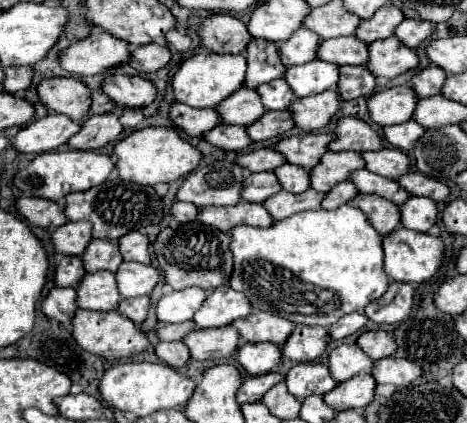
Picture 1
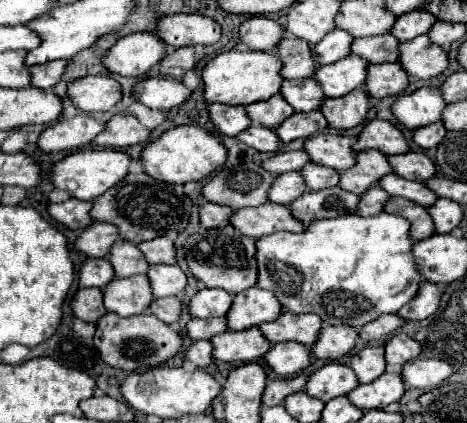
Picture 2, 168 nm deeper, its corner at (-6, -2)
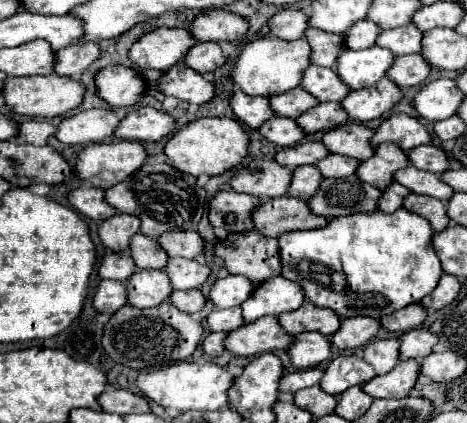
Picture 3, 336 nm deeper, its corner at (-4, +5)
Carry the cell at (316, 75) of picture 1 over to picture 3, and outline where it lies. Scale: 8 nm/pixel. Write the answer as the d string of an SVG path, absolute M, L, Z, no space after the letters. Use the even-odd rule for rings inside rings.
M380 46L358 52L342 50L336 60L336 72L350 90L360 90L366 86L374 86L392 66L392 60L392 52Z

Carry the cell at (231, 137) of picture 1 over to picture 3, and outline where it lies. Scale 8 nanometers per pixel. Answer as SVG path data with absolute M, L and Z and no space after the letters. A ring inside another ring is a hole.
M274 116L274 120L266 120L258 132L276 146L294 146L304 138L304 132L290 118Z

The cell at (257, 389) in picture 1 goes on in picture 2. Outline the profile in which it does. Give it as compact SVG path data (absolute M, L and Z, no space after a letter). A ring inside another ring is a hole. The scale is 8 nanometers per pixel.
M302 373L302 375L296 375L296 377L290 377L290 379L276 379L276 381L270 381L266 391L264 391L264 405L266 407L274 407L274 405L282 405L282 401L292 395L292 393L298 393L298 391L304 391L304 385L308 381L308 375Z

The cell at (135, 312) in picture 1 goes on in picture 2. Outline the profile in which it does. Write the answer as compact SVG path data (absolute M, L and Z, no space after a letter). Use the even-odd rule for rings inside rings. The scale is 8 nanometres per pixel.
M166 297L166 299L156 299L150 305L150 313L154 313L164 323L176 323L182 315L182 307L184 305L178 297Z

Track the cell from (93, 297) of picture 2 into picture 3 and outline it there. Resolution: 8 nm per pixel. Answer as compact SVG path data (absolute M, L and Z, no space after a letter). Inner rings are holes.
M100 280L92 304L100 314L114 314L126 304L126 284L118 280Z

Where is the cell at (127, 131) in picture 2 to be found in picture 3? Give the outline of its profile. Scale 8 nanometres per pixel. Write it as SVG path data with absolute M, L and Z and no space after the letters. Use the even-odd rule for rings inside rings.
M140 106L128 112L114 130L116 138L136 142L156 142L174 130L174 118L162 110Z

